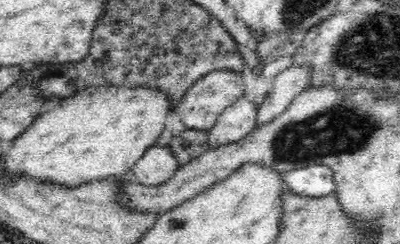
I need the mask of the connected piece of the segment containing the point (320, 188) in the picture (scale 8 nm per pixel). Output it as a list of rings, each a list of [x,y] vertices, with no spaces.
[[[320,164],[280,174],[286,189],[300,196],[322,197],[334,192],[332,169]]]

